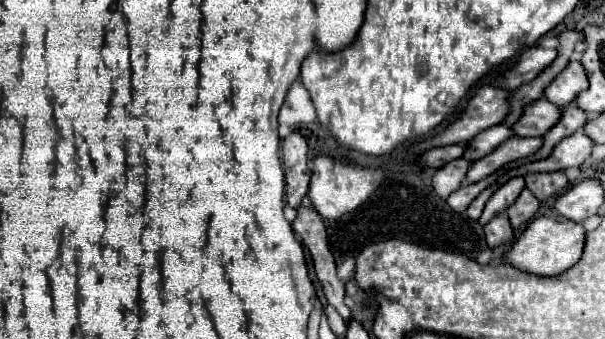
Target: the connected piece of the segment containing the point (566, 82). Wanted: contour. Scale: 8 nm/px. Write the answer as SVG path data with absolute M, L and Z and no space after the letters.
M573 58L573 60L569 62L569 66L545 88L543 96L545 96L549 102L557 104L557 106L565 106L565 104L573 102L575 96L577 96L581 90L585 90L587 86L589 86L589 82L587 82L585 70L583 70L583 66L579 64L579 60Z

